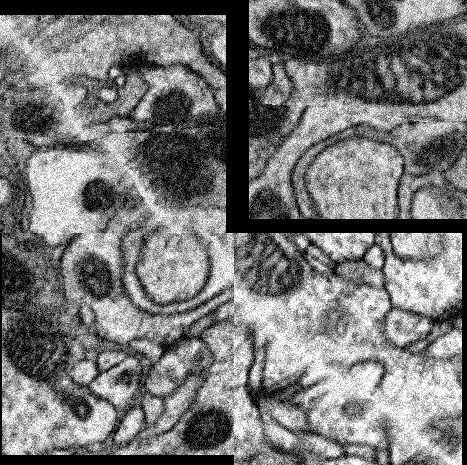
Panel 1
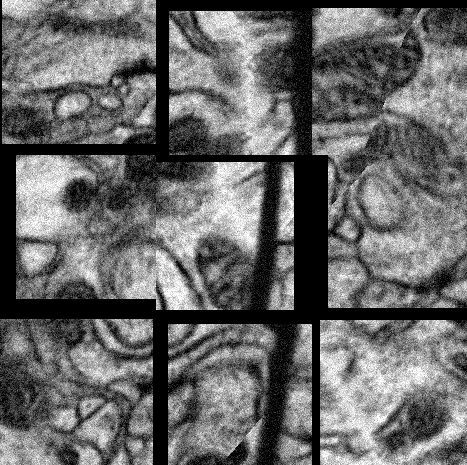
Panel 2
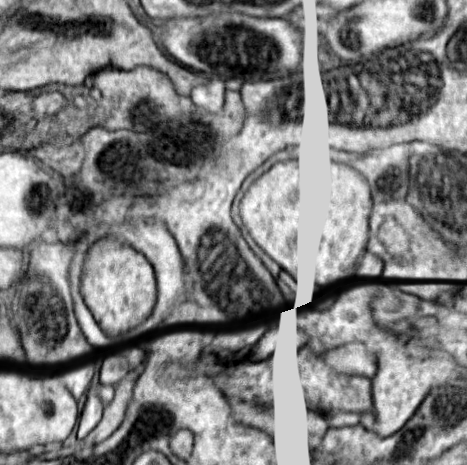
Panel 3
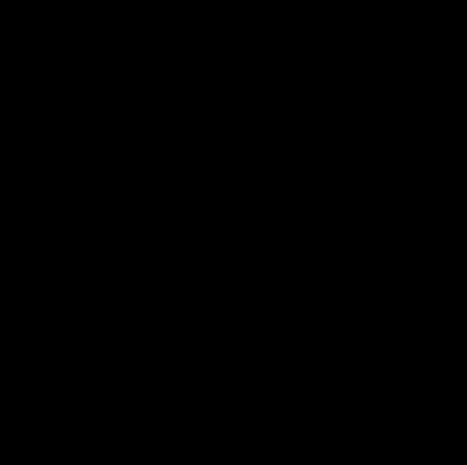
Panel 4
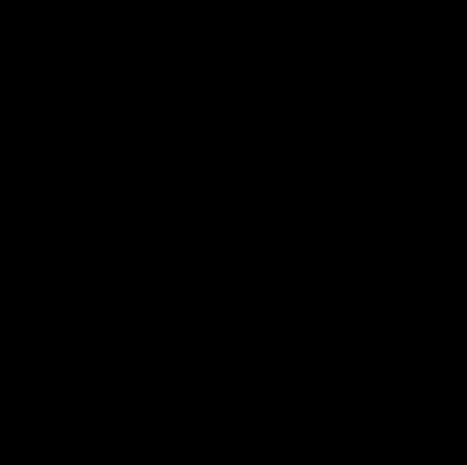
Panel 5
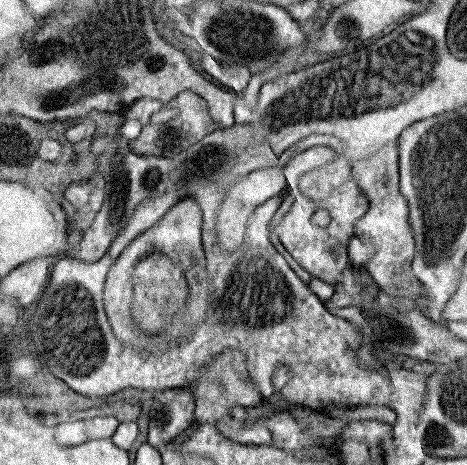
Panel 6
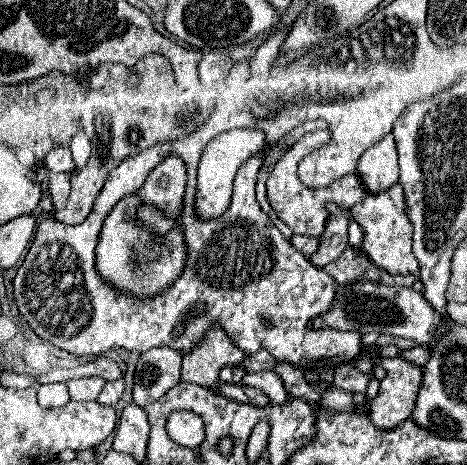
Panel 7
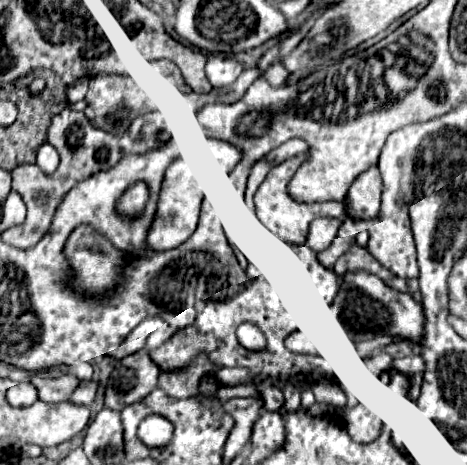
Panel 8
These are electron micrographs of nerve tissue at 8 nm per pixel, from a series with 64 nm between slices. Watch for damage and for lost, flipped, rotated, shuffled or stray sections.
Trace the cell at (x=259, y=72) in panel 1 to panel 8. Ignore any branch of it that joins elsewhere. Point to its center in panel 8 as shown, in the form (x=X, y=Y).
(x=222, y=72)

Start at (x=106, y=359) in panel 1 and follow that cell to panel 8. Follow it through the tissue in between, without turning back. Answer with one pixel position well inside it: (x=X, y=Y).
(x=56, y=390)

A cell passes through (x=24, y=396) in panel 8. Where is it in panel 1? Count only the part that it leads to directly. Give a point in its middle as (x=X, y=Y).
(x=86, y=373)

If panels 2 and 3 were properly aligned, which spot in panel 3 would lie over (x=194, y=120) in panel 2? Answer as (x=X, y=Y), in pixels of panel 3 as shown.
(x=154, y=100)

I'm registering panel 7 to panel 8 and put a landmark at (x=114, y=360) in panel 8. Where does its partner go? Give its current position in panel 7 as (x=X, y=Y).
(x=137, y=357)

